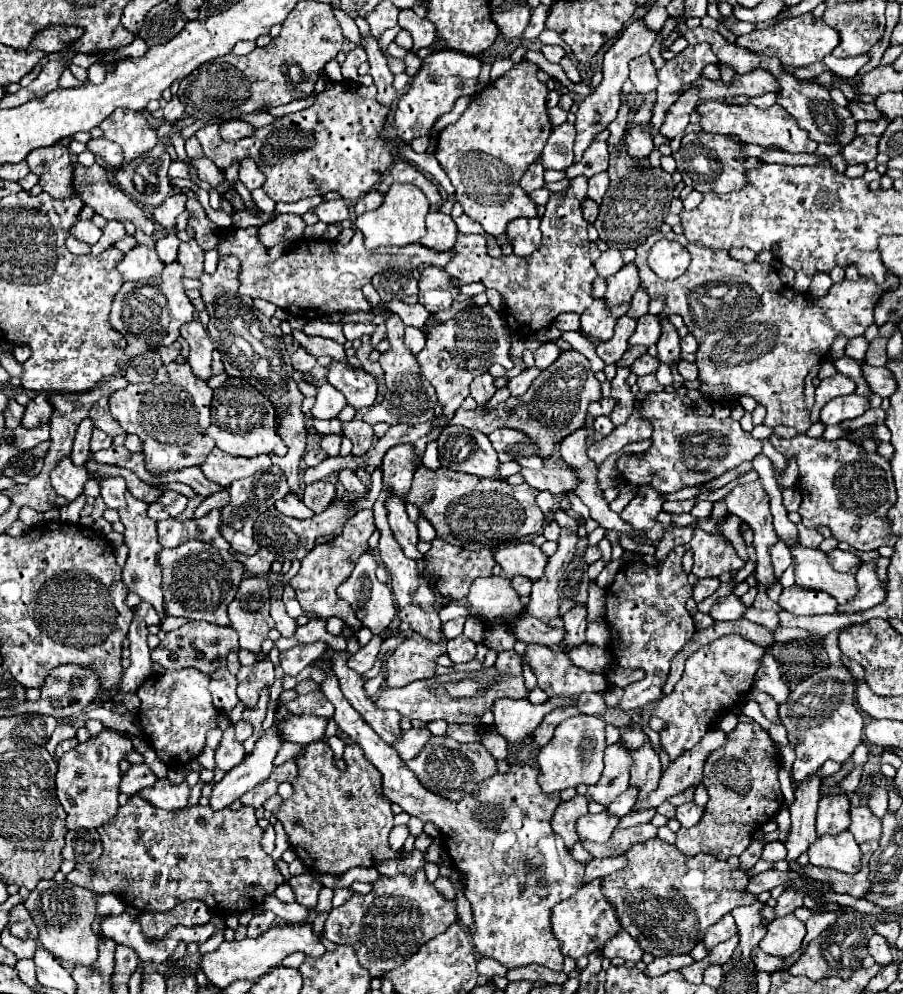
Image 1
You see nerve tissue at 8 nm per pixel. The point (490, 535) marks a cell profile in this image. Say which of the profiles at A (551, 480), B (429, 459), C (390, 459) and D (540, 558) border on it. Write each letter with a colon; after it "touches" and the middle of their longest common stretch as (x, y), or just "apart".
A: touches (531, 486)
B: touches (429, 468)
C: touches (412, 480)
D: touches (510, 542)

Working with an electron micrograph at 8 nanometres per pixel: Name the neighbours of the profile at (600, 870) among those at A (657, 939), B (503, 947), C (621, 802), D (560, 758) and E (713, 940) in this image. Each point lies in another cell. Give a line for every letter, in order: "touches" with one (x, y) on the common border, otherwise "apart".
A: touches (620, 869)
B: touches (583, 874)
C: apart
D: apart
E: apart

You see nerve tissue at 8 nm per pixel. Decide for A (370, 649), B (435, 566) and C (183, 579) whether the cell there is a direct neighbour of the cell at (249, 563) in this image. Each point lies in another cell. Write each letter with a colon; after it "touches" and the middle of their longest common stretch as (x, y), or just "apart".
A: apart
B: apart
C: touches (241, 563)

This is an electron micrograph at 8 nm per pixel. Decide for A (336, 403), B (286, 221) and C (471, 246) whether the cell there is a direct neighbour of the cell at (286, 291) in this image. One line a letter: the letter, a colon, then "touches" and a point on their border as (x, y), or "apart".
A: apart
B: touches (259, 240)
C: touches (450, 259)

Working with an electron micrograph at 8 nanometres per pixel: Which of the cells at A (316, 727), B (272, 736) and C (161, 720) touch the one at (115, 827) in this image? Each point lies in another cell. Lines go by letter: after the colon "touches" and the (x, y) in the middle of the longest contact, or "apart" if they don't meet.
A: apart
B: touches (217, 809)
C: apart

